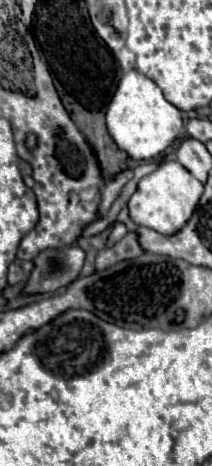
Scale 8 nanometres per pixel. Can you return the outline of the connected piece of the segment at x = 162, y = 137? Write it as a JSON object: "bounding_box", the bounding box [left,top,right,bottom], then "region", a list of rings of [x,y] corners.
{"bounding_box":[107,71,183,161],"region":[[[127,71],[119,81],[113,101],[109,103],[107,129],[117,147],[125,151],[133,161],[147,161],[163,153],[175,141],[183,129],[183,119],[181,111],[165,101],[161,89],[157,89],[149,77],[137,71]]]}

